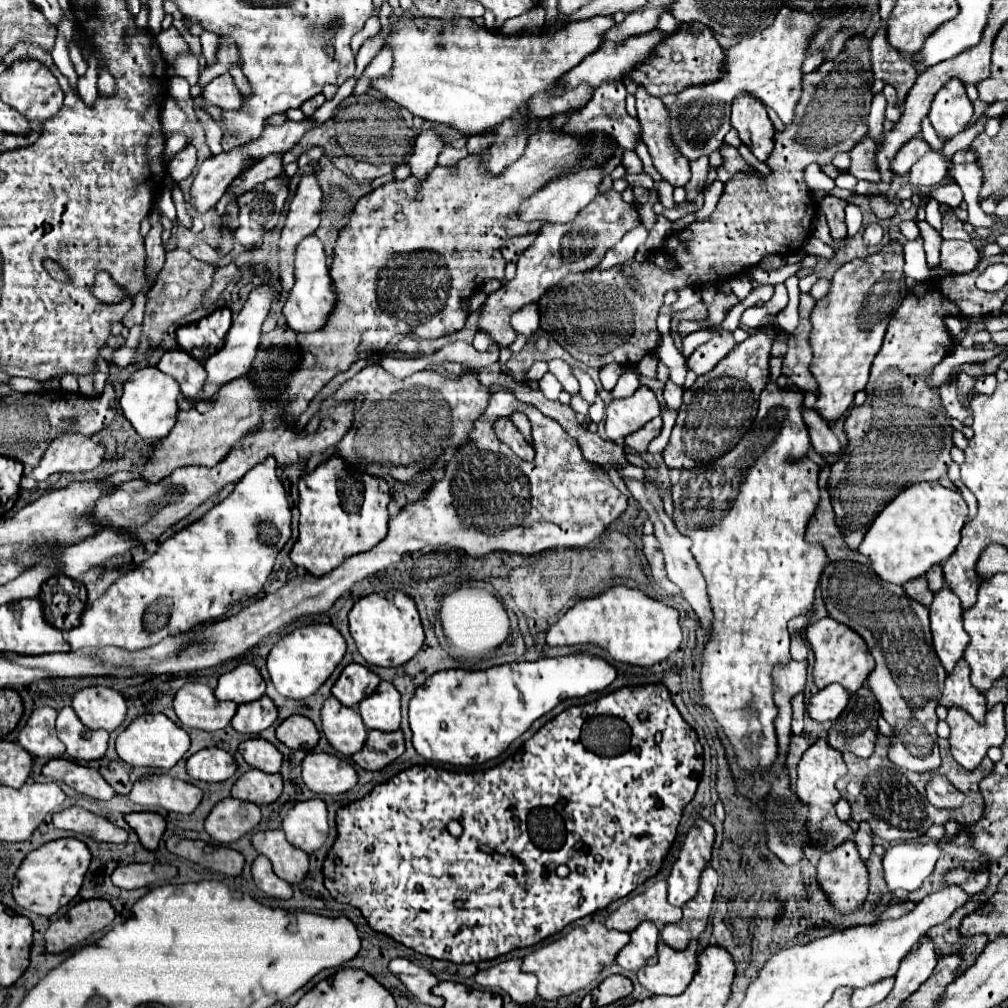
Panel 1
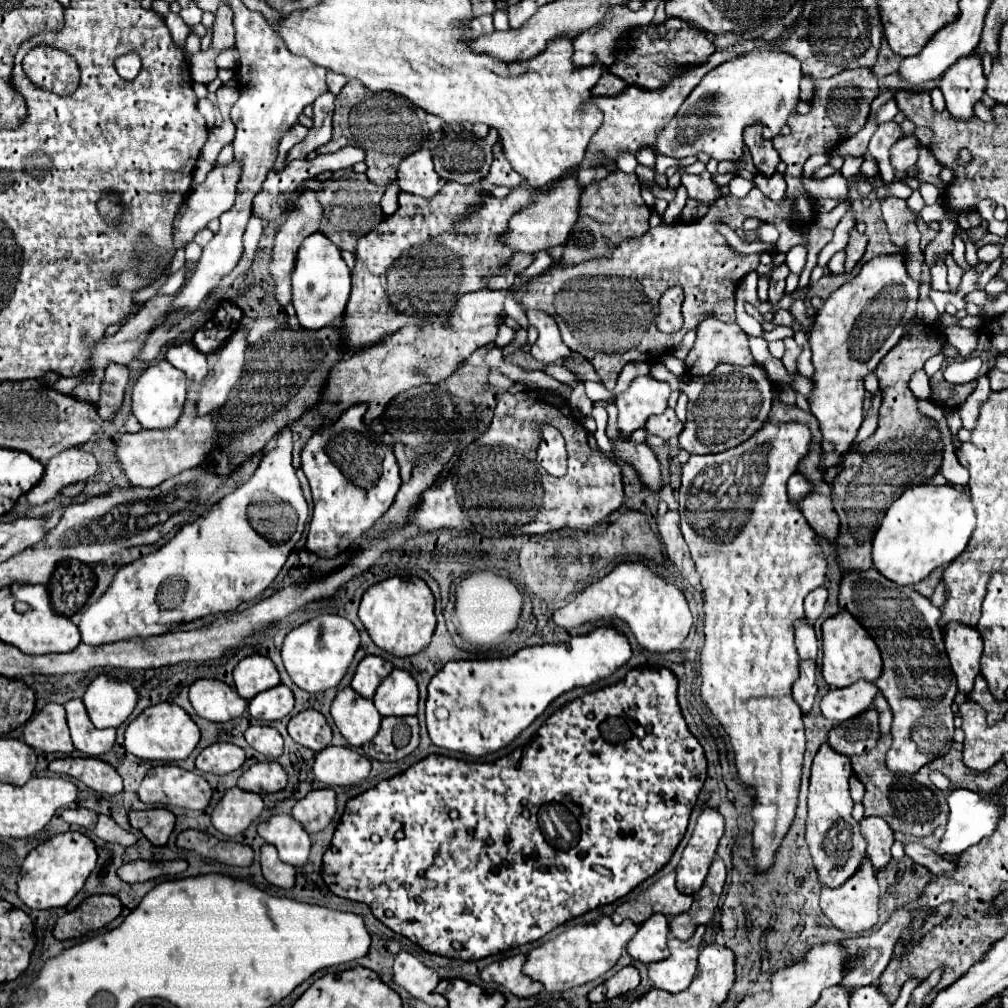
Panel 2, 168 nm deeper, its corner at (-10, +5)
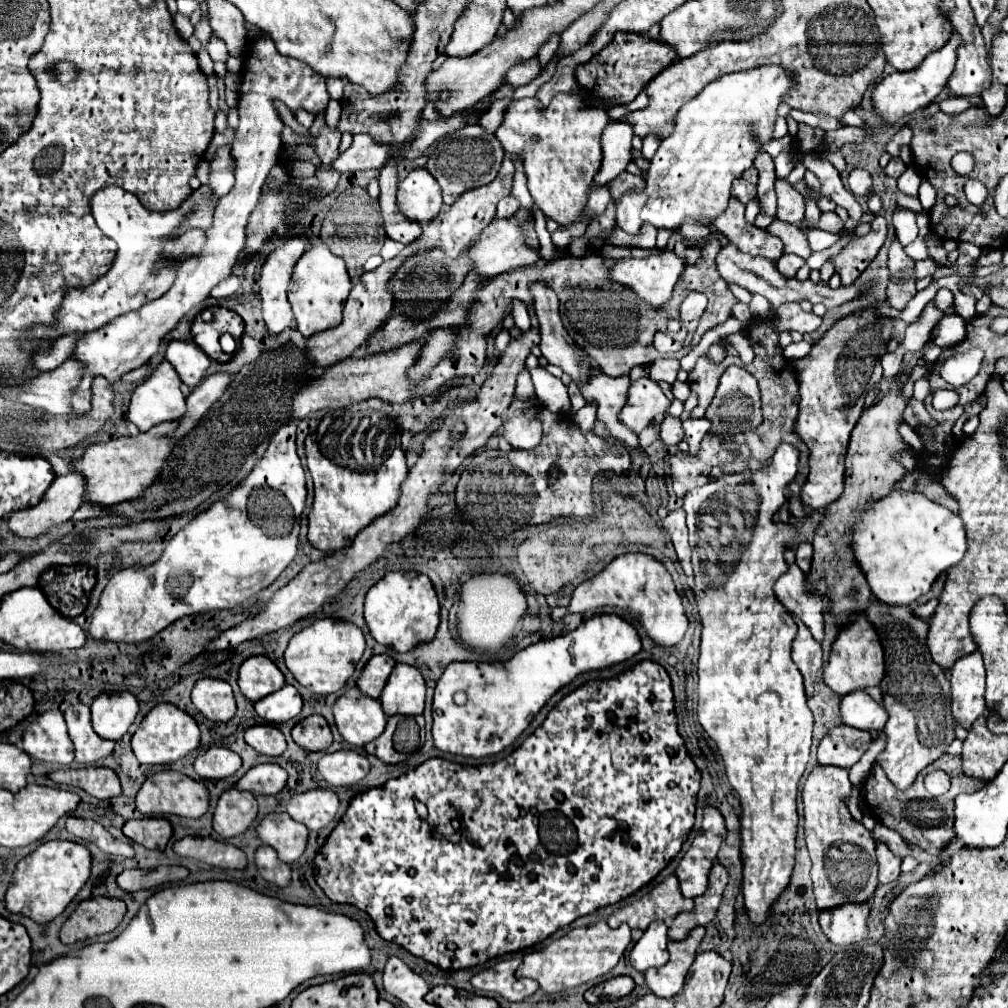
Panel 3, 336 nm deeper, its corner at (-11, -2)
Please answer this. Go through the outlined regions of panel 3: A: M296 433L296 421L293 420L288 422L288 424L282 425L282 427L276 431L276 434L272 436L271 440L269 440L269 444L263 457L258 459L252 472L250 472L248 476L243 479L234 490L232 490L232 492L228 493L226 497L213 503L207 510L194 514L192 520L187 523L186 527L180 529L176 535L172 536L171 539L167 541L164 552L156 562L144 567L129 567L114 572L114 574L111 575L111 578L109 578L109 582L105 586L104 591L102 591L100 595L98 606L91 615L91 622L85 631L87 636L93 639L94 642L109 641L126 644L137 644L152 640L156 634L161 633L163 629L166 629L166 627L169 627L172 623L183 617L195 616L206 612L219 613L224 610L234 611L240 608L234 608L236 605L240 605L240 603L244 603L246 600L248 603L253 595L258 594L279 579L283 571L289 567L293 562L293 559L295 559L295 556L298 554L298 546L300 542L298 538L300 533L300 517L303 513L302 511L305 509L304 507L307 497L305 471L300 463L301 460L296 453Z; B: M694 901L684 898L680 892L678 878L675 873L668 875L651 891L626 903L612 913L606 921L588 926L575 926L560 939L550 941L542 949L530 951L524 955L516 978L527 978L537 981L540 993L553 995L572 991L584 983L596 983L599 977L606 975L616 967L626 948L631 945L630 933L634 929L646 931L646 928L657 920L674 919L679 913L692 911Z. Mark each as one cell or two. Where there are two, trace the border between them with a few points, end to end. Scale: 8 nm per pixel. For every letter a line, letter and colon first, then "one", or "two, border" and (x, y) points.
A: one
B: two, border (607, 922), (614, 928), (626, 923), (632, 929)

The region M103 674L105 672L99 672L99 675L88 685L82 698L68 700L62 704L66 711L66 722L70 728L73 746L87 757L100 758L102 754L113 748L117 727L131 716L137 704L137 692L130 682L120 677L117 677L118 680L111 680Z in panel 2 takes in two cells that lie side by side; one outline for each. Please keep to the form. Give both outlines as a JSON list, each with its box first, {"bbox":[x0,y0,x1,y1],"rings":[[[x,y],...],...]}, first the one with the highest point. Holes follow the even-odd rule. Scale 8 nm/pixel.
[{"bbox":[82,672,137,729],"rings":[[[99,672],[82,696],[89,719],[95,728],[106,729],[121,726],[137,704],[137,692],[128,681],[117,677],[111,680]]]},{"bbox":[62,698,116,758],"rings":[[[82,698],[68,700],[62,704],[66,711],[66,722],[70,728],[75,750],[87,757],[100,758],[113,748],[116,728],[98,729],[92,724]]]}]

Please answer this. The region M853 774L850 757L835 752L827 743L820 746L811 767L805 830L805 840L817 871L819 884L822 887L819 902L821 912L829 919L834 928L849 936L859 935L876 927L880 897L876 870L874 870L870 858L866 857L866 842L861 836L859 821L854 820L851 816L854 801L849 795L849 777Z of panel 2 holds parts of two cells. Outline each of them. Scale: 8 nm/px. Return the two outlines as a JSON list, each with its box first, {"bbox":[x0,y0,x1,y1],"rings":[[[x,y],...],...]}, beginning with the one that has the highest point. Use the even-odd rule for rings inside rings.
[{"bbox":[805,743,866,888],"rings":[[[827,743],[820,746],[811,767],[805,840],[821,887],[839,888],[847,883],[866,858],[859,821],[851,816],[854,801],[849,795],[849,777],[853,774],[850,757],[835,752]]]},{"bbox":[820,857,880,936],"rings":[[[869,857],[861,861],[859,870],[839,888],[822,887],[820,891],[821,912],[831,925],[849,936],[859,935],[876,927],[878,921],[880,889],[877,883],[876,870]]]}]

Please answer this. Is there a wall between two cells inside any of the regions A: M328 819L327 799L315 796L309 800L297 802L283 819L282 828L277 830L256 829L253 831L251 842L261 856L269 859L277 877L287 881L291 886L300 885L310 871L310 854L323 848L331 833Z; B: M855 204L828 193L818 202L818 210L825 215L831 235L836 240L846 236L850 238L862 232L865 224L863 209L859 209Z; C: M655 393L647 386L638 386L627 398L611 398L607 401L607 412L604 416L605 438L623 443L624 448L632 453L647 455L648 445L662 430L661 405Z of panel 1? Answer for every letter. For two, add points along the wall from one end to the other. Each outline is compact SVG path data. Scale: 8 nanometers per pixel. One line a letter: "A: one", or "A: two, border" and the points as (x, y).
A: two, border (282, 828), (281, 830), (285, 837), (292, 844), (309, 854)
B: two, border (848, 202), (843, 209), (844, 226), (847, 235)
C: two, border (658, 416), (654, 416), (641, 428), (629, 434), (623, 442)

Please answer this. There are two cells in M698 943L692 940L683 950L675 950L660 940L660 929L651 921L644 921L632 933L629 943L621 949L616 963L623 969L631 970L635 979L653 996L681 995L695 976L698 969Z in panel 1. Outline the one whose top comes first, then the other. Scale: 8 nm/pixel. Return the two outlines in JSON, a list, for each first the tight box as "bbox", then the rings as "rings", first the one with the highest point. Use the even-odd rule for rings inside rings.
[{"bbox":[616,921,660,973],"rings":[[[644,921],[630,933],[629,943],[626,943],[617,955],[616,963],[633,973],[645,966],[656,965],[657,946],[660,942],[658,926],[651,921]]]},{"bbox":[634,940,698,996],"rings":[[[692,940],[683,950],[675,950],[664,942],[657,946],[658,960],[653,966],[645,966],[634,973],[653,996],[681,995],[698,969],[698,943]]]}]

